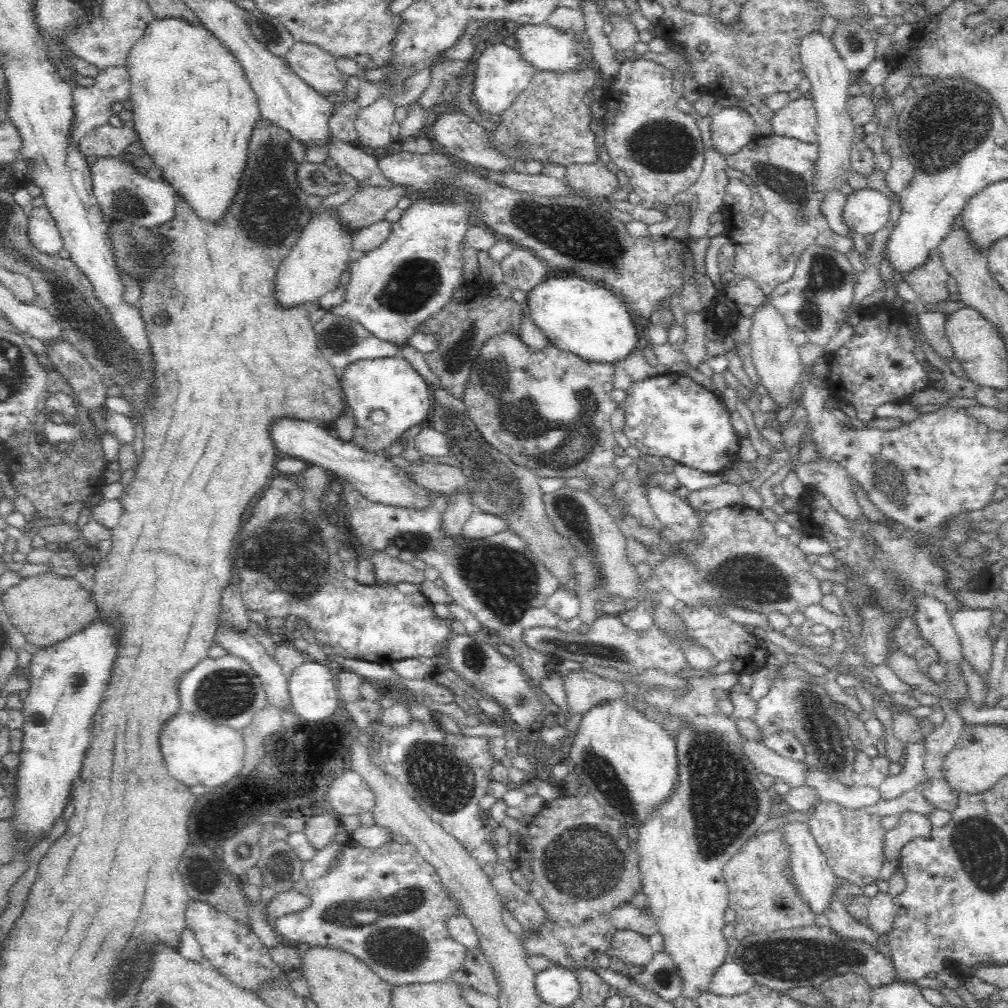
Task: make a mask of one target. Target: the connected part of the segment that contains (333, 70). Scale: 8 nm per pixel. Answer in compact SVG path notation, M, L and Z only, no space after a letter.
M295 42L283 60L296 76L318 92L326 96L330 91L338 91L341 96L344 95L342 90L348 77L340 73L336 59L320 48Z

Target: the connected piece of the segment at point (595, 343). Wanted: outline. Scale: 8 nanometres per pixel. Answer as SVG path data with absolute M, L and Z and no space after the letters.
M548 277L527 296L528 315L559 350L570 352L587 364L614 366L638 348L638 332L625 304L608 290L576 277Z

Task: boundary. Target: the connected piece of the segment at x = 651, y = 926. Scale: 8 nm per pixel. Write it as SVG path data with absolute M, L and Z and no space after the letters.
M630 902L612 911L610 921L617 930L640 933L647 939L657 932L656 923L650 919L650 915L646 910L638 909Z

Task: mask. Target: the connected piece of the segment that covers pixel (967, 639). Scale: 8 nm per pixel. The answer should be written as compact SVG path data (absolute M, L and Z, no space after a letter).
M973 609L960 611L952 616L953 625L959 633L966 662L982 678L984 688L990 690L990 668L992 668L992 640L988 637L991 626L990 609Z

